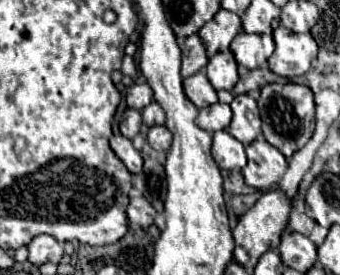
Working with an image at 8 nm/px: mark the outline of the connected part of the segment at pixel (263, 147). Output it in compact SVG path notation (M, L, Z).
M263 135L257 137L245 151L247 165L243 167L243 177L249 187L257 191L269 191L283 179L287 171L287 161L277 147L265 141Z

